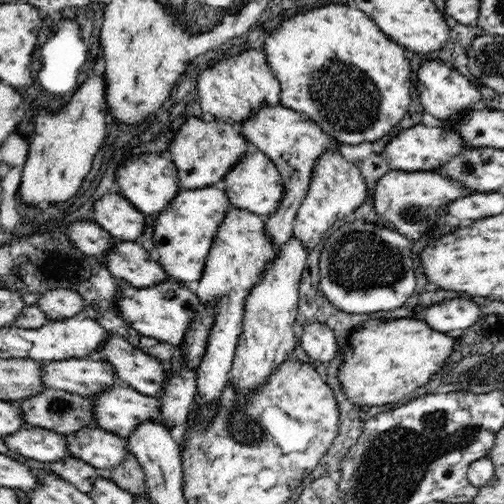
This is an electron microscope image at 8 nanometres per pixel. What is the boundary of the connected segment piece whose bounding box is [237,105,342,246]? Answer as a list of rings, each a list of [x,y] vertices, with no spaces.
[[[282,105],[261,108],[253,117],[238,124],[237,127],[255,150],[260,150],[274,161],[282,175],[285,195],[279,204],[279,209],[272,216],[265,218],[267,234],[271,236],[274,244],[281,246],[293,236],[294,219],[310,188],[317,160],[330,149],[340,151],[342,145],[326,134],[308,116]]]

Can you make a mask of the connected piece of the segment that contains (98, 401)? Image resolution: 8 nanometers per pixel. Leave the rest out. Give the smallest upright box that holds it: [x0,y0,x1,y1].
[90,384,165,437]

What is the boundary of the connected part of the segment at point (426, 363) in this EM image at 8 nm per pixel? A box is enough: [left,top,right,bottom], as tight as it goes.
[339,320,454,408]

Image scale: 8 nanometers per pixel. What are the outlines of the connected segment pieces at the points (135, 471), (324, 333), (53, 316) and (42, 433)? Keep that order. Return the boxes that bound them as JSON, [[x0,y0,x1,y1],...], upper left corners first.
[[107,453,147,497],[300,324,338,364],[37,288,85,321],[3,428,71,462]]

